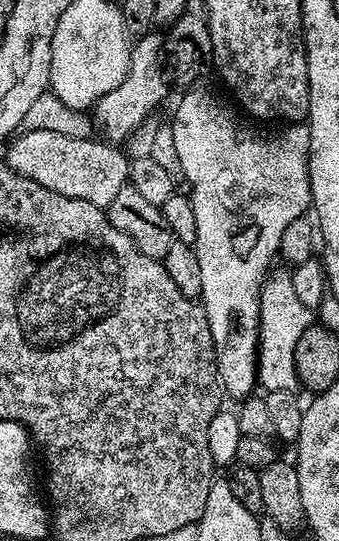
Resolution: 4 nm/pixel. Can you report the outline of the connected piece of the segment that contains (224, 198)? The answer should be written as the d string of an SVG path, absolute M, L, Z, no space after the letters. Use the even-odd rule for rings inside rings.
M190 87L174 109L174 153L182 164L182 173L194 190L188 196L196 211L196 239L193 247L200 259L204 282L200 304L208 315L212 343L216 351L218 379L223 390L237 399L245 399L258 385L260 352L260 291L272 268L270 260L279 256L280 239L296 218L311 208L310 127L290 123L279 133L261 133L245 125L228 106L210 93Z

